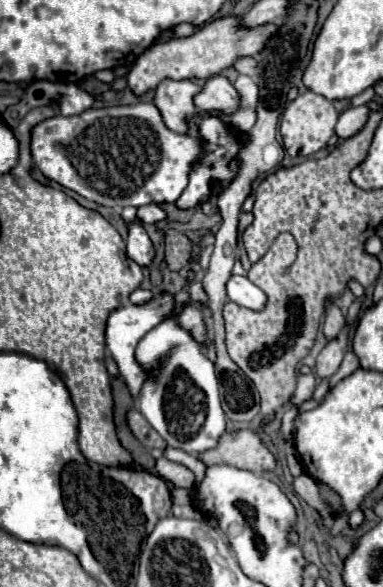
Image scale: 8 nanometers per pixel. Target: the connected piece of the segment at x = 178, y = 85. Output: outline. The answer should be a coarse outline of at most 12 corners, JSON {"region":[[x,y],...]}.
{"region":[[163,80],[155,106],[167,128],[185,134],[201,86]]}

